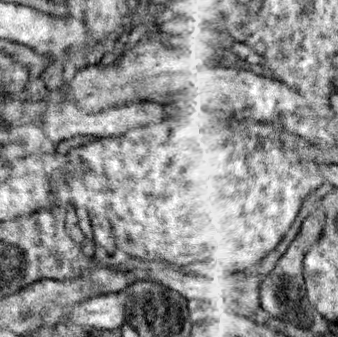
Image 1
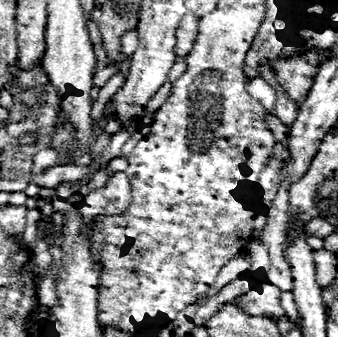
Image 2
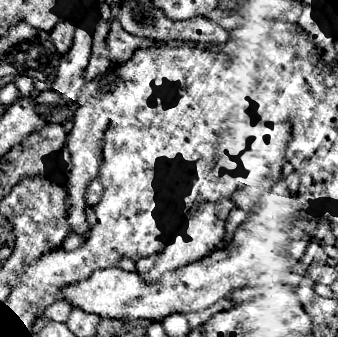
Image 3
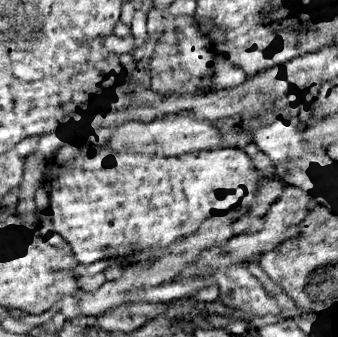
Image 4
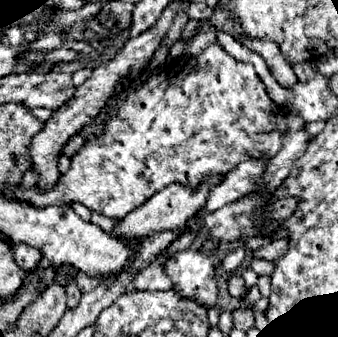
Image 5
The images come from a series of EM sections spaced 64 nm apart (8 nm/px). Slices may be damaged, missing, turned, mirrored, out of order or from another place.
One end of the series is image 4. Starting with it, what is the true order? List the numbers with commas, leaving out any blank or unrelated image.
4, 5, 3, 1, 2

